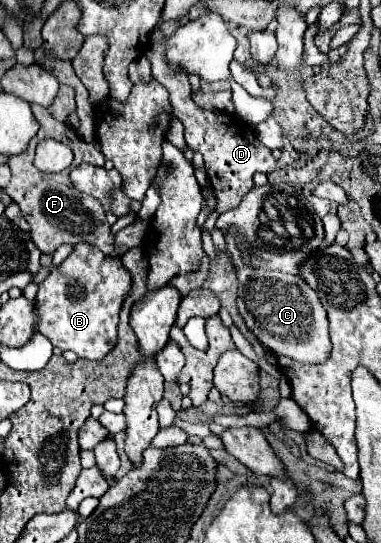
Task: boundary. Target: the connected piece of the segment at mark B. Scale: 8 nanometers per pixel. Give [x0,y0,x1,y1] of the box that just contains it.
[35,244,131,360]

